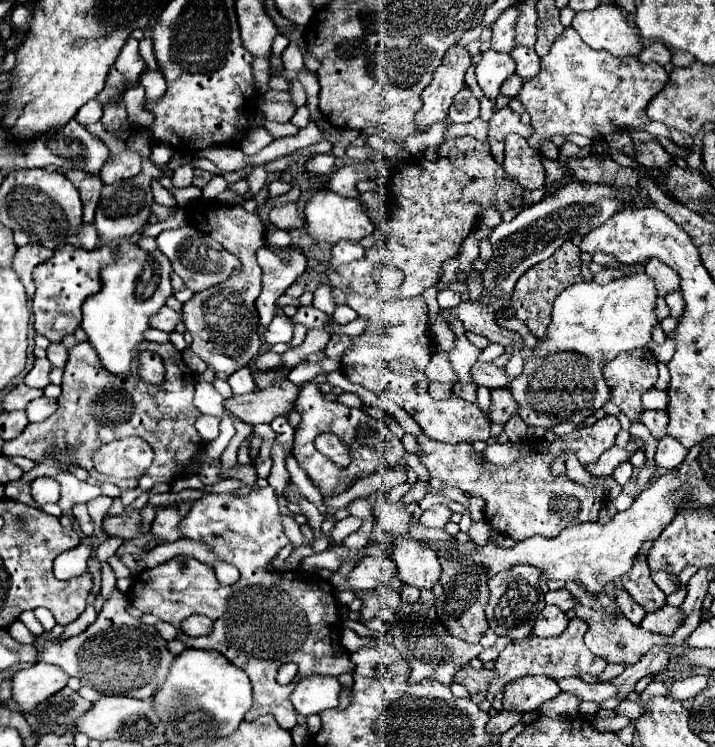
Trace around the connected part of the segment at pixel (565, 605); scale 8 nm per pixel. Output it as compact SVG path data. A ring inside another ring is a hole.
M557 589L557 591L549 591L545 595L545 603L551 603L551 605L557 605L559 609L563 611L569 611L571 607L575 607L575 597L567 591L567 589Z

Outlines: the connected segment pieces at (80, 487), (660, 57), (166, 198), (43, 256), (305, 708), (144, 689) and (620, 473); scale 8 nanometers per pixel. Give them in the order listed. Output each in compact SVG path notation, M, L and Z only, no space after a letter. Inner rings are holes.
M71 473L57 477L57 481L61 483L61 499L57 501L57 505L63 509L63 515L71 515L73 505L77 503L87 503L95 497L101 495L101 489L87 483L87 481L79 481L77 477L73 477Z
M655 41L643 47L643 51L637 55L641 63L659 63L659 65L667 65L671 63L671 53L669 49L665 49L663 43Z
M155 179L153 183L151 183L151 189L153 189L153 197L155 197L155 201L159 203L159 205L165 205L165 207L175 207L175 197L159 183L159 179Z
M25 245L17 251L17 255L13 259L13 269L19 273L29 299L33 299L33 293L35 293L35 283L31 279L31 271L41 261L47 261L51 255L53 255L53 251L47 247L41 247L41 245Z
M307 677L301 679L291 693L291 701L299 715L307 717L313 713L321 713L325 709L339 705L341 685L335 677Z
M115 591L103 605L99 619L89 629L67 641L49 641L49 637L37 637L35 647L39 649L37 661L59 665L71 677L93 687L101 695L123 695L135 699L151 699L155 689L165 681L167 671L175 659L165 649L165 639L155 633L153 625L133 621L125 611L127 597Z
M625 461L625 463L621 463L621 465L615 469L613 479L615 479L619 485L625 485L625 483L631 479L631 475L633 475L633 465L631 465L629 461Z

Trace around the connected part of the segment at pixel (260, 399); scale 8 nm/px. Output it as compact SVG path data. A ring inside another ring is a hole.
M281 369L281 377L277 377L267 389L253 391L245 395L235 395L225 401L225 409L239 417L245 423L271 423L279 415L289 415L295 405L295 397L299 395L299 385L287 379L289 369Z

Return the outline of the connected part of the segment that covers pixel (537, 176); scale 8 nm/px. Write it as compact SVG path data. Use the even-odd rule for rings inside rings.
M521 135L505 137L503 169L507 177L517 181L523 189L545 187L545 169L539 159L539 151L533 149Z

